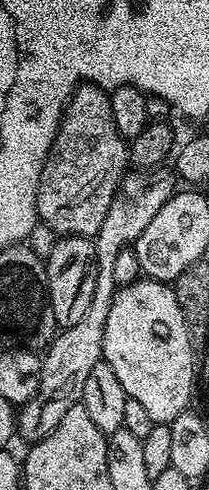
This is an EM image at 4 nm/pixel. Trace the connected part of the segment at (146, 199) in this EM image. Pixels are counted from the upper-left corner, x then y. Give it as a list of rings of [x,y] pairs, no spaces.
[[[157,167],[128,171],[117,187],[117,193],[110,203],[106,217],[94,236],[96,246],[96,266],[98,279],[94,283],[94,300],[90,303],[86,315],[74,323],[74,327],[60,329],[47,346],[40,367],[40,386],[38,391],[26,404],[19,406],[16,413],[16,428],[19,436],[25,437],[28,443],[40,441],[50,435],[62,423],[62,415],[70,411],[80,401],[82,387],[86,387],[86,379],[94,363],[104,356],[104,328],[106,317],[110,315],[110,303],[118,288],[114,279],[114,259],[118,259],[118,251],[129,248],[146,231],[146,226],[153,221],[154,215],[162,211],[164,204],[177,192],[178,178],[171,168]]]

